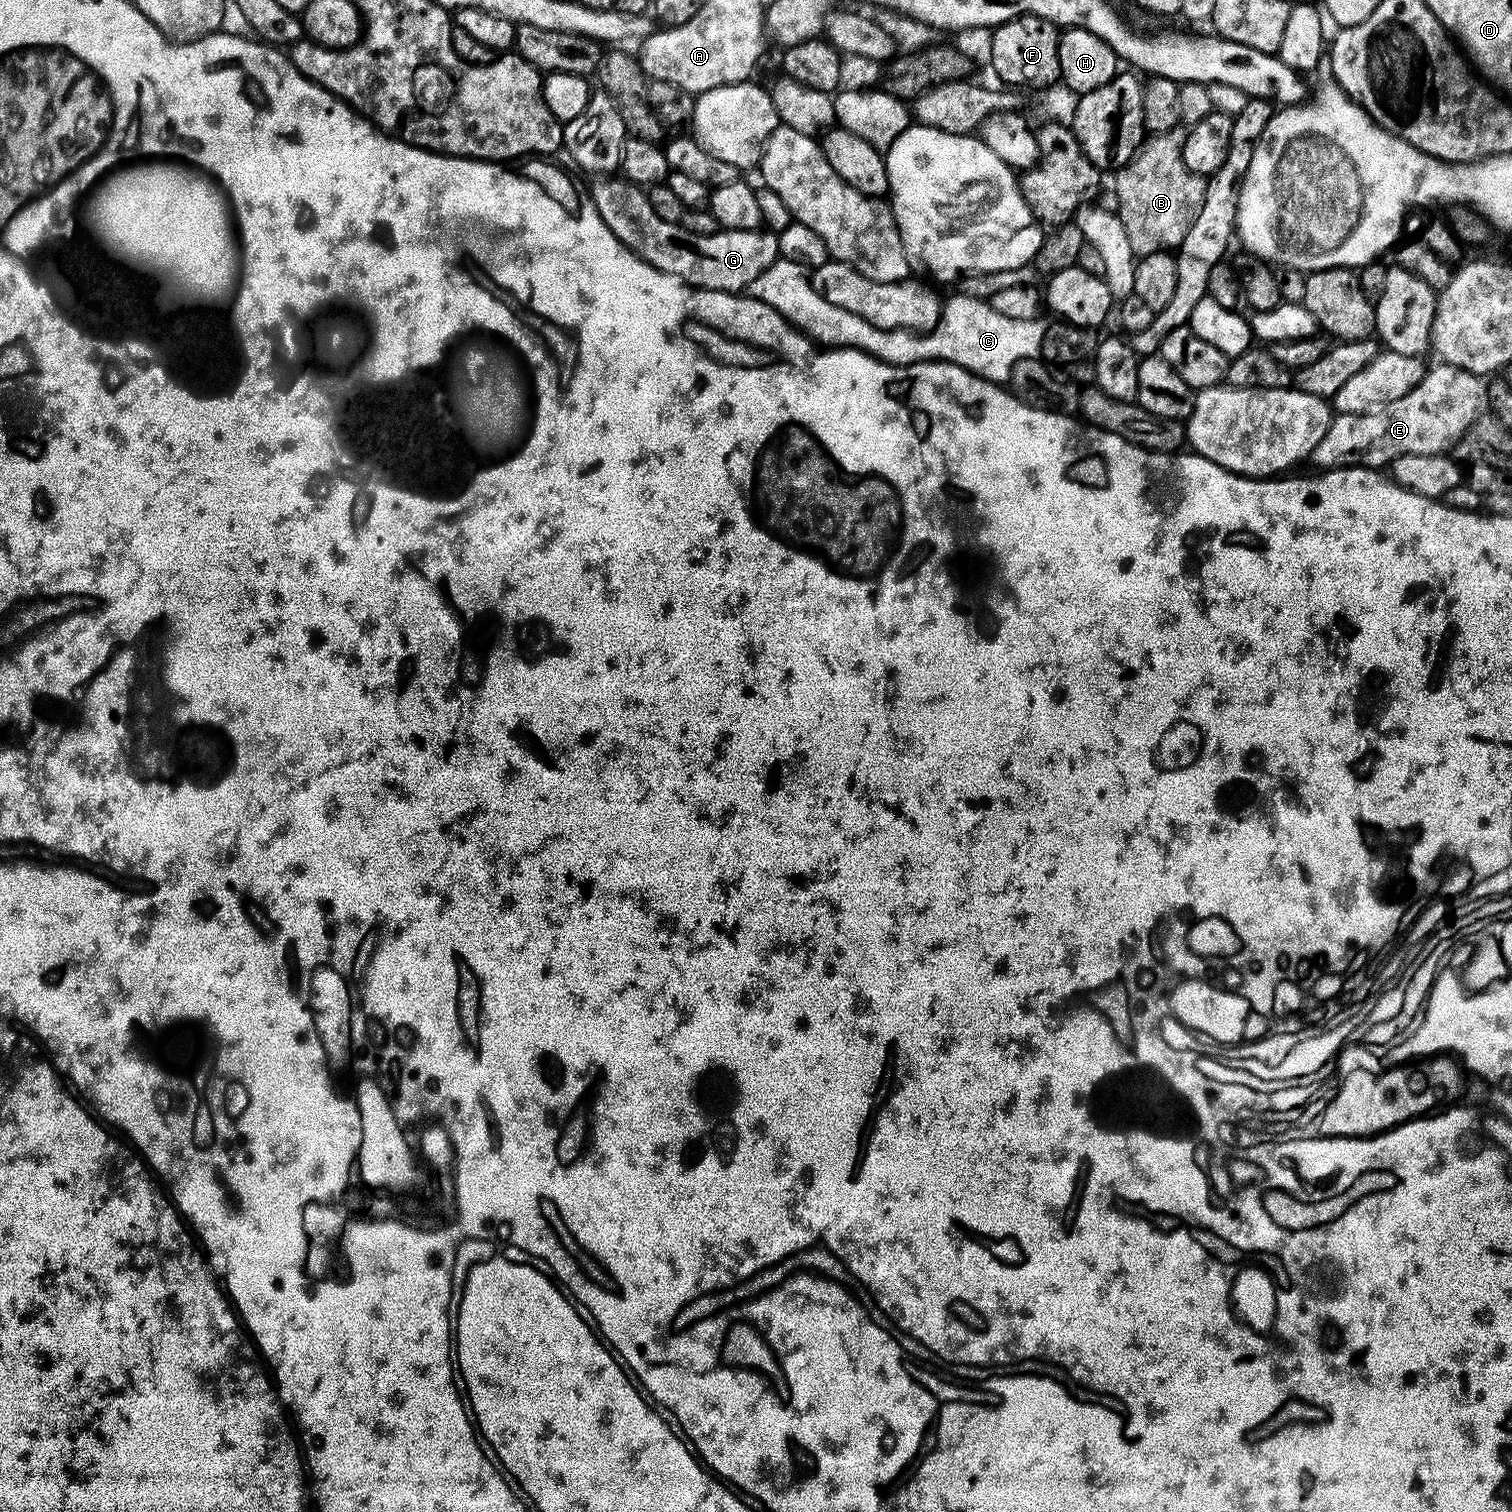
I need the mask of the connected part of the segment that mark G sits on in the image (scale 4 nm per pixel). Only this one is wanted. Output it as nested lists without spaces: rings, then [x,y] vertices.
[[[600,178],[596,185],[590,189],[590,195],[594,206],[598,210],[598,214],[602,218],[602,222],[606,222],[606,226],[614,233],[619,240],[623,242],[626,247],[632,252],[636,253],[641,260],[645,260],[650,266],[654,266],[660,272],[665,272],[671,276],[677,276],[683,284],[691,284],[693,288],[708,288],[711,292],[730,292],[733,294],[739,293],[741,290],[747,289],[750,282],[754,282],[754,278],[758,278],[758,274],[762,274],[762,270],[766,270],[766,266],[770,266],[780,256],[780,237],[775,232],[769,232],[767,230],[757,230],[755,232],[729,232],[727,230],[721,230],[710,234],[690,234],[690,230],[686,230],[680,224],[674,222],[665,222],[662,218],[658,218],[658,214],[654,214],[654,206],[650,206],[648,201],[648,193],[643,187],[637,186],[627,179],[619,178],[620,180],[612,180],[616,178]]]

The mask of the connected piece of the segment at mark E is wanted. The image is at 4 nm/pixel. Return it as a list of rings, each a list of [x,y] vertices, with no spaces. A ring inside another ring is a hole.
[[[1443,362],[1437,368],[1429,367],[1425,371],[1422,382],[1410,390],[1402,398],[1377,407],[1371,412],[1341,412],[1333,415],[1326,434],[1322,434],[1322,442],[1314,446],[1310,460],[1317,464],[1317,469],[1333,468],[1370,468],[1380,470],[1391,465],[1393,460],[1402,458],[1402,454],[1434,454],[1435,456],[1455,449],[1456,443],[1466,434],[1466,430],[1478,417],[1485,415],[1489,407],[1488,390],[1485,381],[1465,368],[1455,368]]]

